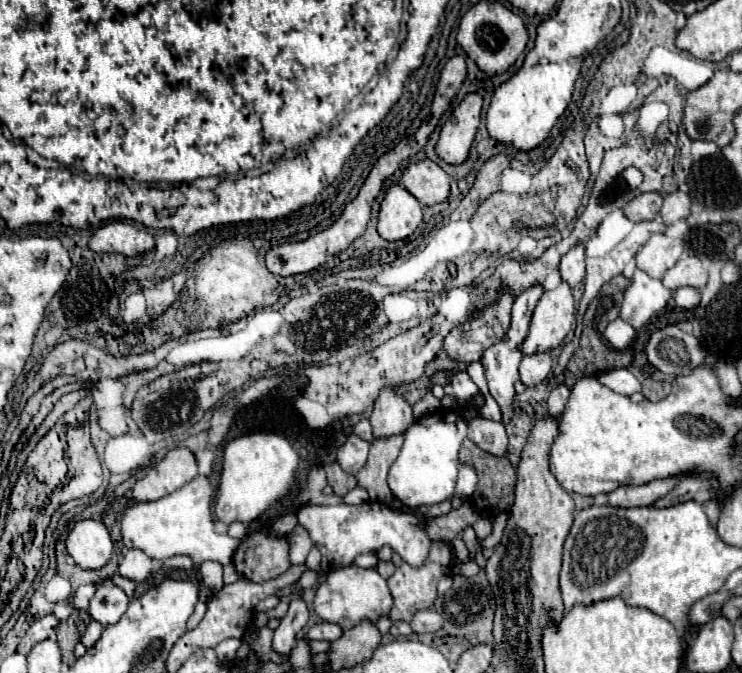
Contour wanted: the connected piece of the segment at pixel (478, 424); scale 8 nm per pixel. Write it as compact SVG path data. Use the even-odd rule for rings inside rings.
M482 417L472 419L468 423L468 439L492 455L498 455L498 457L506 455L508 437L502 421L490 421Z

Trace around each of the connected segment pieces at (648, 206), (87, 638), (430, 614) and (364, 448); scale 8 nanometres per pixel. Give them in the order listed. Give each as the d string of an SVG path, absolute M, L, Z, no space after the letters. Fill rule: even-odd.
M656 191L650 193L642 193L638 197L634 197L626 207L624 213L630 221L650 221L656 217L656 213L660 211L662 205L662 197Z
M92 619L92 621L90 621L90 625L86 627L84 635L82 635L82 643L84 643L86 647L92 647L92 645L94 645L94 643L100 639L100 635L102 635L102 629L104 629L104 625Z
M434 609L420 611L410 621L410 627L414 633L436 633L442 625L444 625L444 619Z
M350 435L346 439L346 443L342 447L338 447L338 457L336 459L338 459L338 463L344 471L356 475L366 465L368 449L370 449L370 443L362 441L356 435Z

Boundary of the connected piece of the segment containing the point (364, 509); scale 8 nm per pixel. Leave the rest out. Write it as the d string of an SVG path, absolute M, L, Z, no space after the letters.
M366 501L360 505L332 505L332 507L302 507L298 511L298 523L304 525L322 553L318 581L324 581L330 569L348 567L360 553L376 553L382 545L390 545L408 565L422 567L428 551L430 539L426 535L426 523L410 513L396 511L378 501Z

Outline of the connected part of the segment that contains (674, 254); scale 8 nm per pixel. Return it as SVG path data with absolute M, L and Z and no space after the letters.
M656 233L648 239L648 243L636 253L636 265L650 277L662 279L664 273L676 265L682 255L682 241L668 237L664 233Z

